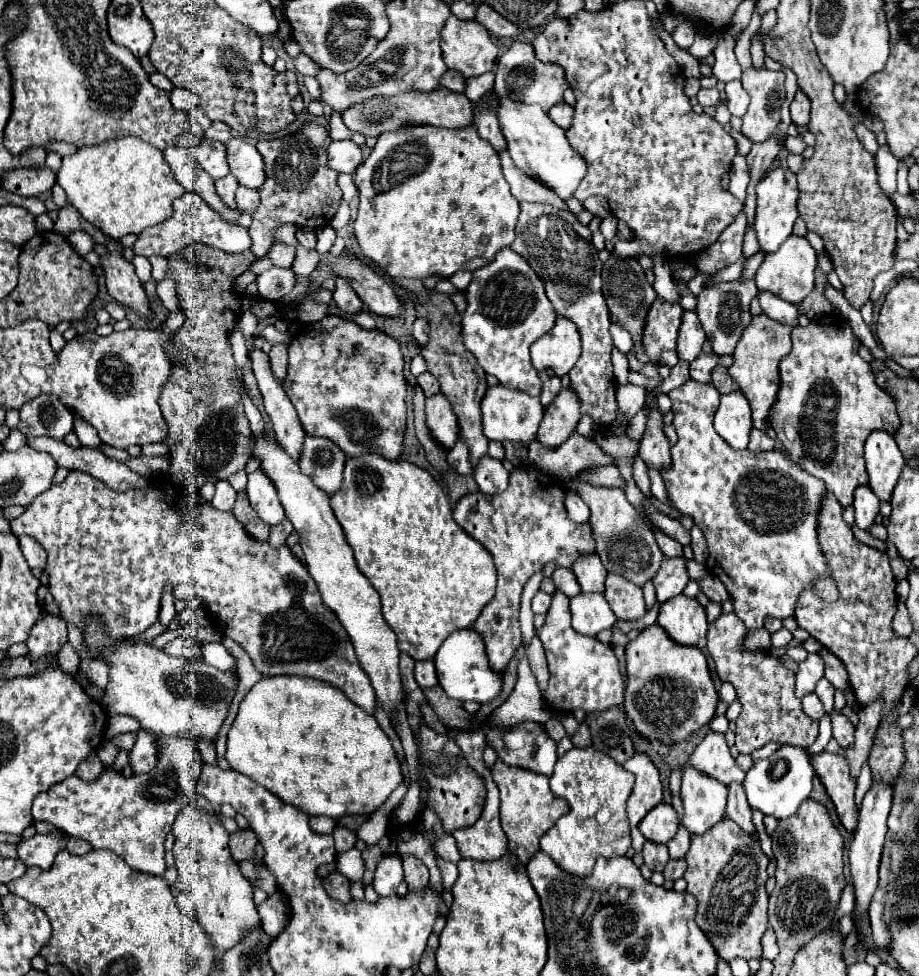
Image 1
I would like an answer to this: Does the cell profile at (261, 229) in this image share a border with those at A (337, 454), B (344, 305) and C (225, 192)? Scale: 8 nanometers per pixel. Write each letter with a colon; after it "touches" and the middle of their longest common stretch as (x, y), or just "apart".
A: apart
B: apart
C: apart

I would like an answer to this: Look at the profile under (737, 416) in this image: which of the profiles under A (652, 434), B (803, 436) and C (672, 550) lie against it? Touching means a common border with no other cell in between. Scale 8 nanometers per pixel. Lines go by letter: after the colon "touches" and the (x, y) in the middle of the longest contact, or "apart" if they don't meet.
A: apart
B: apart
C: apart

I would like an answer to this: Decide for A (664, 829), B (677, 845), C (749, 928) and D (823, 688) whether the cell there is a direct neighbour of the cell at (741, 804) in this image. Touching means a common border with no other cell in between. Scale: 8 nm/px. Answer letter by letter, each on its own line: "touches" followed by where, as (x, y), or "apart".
A: apart
B: apart
C: touches (739, 825)
D: apart

